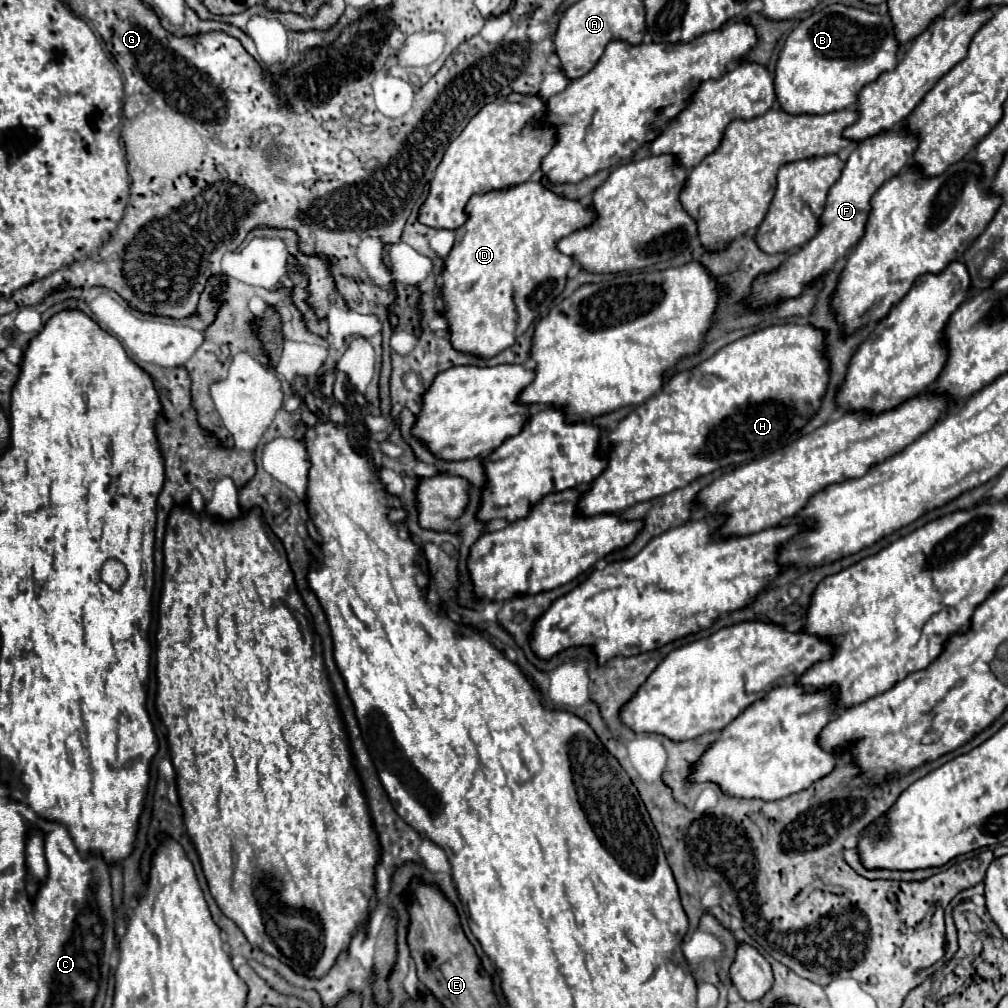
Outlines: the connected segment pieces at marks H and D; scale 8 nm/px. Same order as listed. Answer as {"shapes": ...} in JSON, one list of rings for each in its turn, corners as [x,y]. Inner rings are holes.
{"shapes":[[[[776,324],[776,326],[768,326],[764,330],[758,330],[754,334],[748,334],[728,346],[724,346],[722,350],[718,350],[712,358],[700,362],[696,368],[688,370],[688,372],[680,372],[676,374],[654,398],[646,400],[644,404],[640,404],[634,412],[630,412],[624,420],[620,420],[616,430],[608,430],[602,436],[602,450],[608,452],[608,468],[590,484],[588,494],[584,494],[584,498],[580,500],[580,512],[584,516],[596,516],[596,514],[616,514],[622,512],[638,502],[644,500],[652,500],[656,496],[664,496],[672,490],[684,488],[686,484],[690,484],[692,480],[696,480],[698,476],[706,476],[714,470],[720,470],[724,466],[730,464],[746,464],[750,460],[768,456],[770,452],[782,450],[784,444],[790,444],[788,440],[798,434],[820,410],[822,406],[822,398],[828,390],[828,382],[830,382],[830,360],[826,358],[826,346],[824,346],[824,338],[826,338],[826,330],[820,330],[812,324]]],[[[522,182],[518,186],[510,186],[506,190],[490,190],[490,192],[484,192],[484,194],[476,194],[470,198],[468,206],[466,206],[466,212],[468,212],[468,222],[464,226],[460,226],[456,230],[456,242],[444,262],[444,272],[442,272],[442,278],[444,278],[444,288],[440,290],[442,298],[446,300],[446,320],[450,322],[450,330],[452,330],[452,346],[456,346],[456,350],[472,350],[472,354],[480,354],[482,358],[492,358],[496,354],[500,354],[502,350],[510,348],[516,338],[520,334],[524,334],[528,330],[528,326],[538,318],[542,316],[544,312],[550,310],[552,302],[564,292],[566,288],[566,280],[568,280],[568,270],[574,266],[574,258],[572,256],[566,256],[558,250],[558,242],[560,238],[576,232],[576,230],[582,230],[582,228],[588,228],[592,226],[592,222],[596,220],[596,212],[592,208],[592,204],[582,204],[580,200],[568,200],[556,192],[550,192],[542,182]]]]}

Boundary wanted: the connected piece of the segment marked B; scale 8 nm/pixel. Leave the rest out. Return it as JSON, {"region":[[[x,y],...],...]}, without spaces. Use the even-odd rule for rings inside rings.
{"region":[[[830,4],[802,20],[786,38],[774,70],[778,102],[788,114],[826,114],[854,106],[858,102],[860,90],[868,82],[874,82],[882,72],[890,72],[898,66],[898,46],[900,44],[894,34],[894,24],[888,14],[872,14],[846,4]]]}

